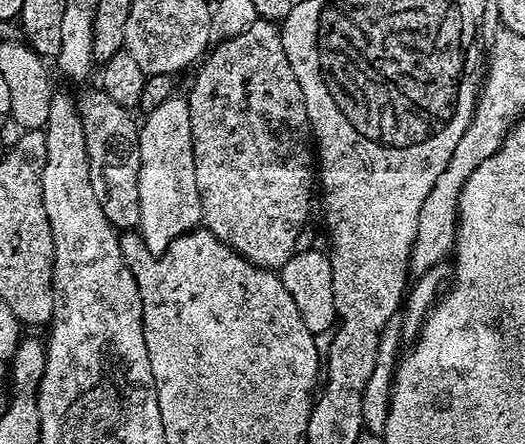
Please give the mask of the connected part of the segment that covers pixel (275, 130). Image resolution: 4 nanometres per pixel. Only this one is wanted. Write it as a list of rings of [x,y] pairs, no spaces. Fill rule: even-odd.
[[[258,20],[239,36],[218,43],[202,59],[199,68],[200,70],[195,74],[195,83],[192,84],[191,91],[186,91],[185,97],[189,108],[191,131],[193,132],[193,160],[197,168],[197,192],[201,192],[202,225],[210,234],[217,236],[217,240],[221,240],[226,246],[236,250],[242,258],[249,260],[254,266],[278,271],[296,253],[294,244],[297,234],[303,226],[308,225],[309,218],[307,217],[311,214],[311,185],[316,185],[317,182],[317,170],[313,165],[311,121],[307,118],[305,96],[301,92],[301,84],[297,84],[297,76],[293,76],[289,56],[285,56],[280,27],[271,20]]]

